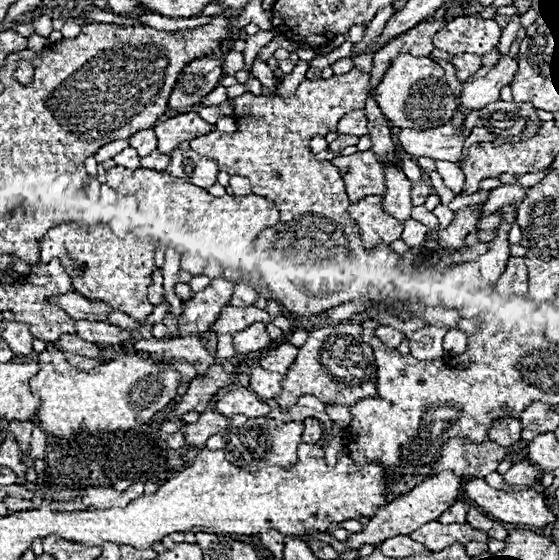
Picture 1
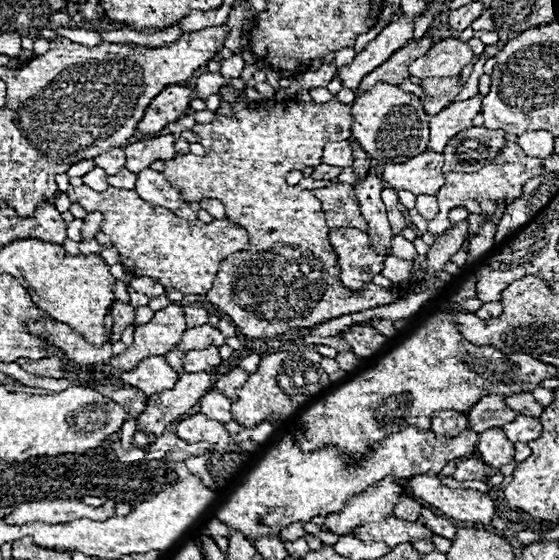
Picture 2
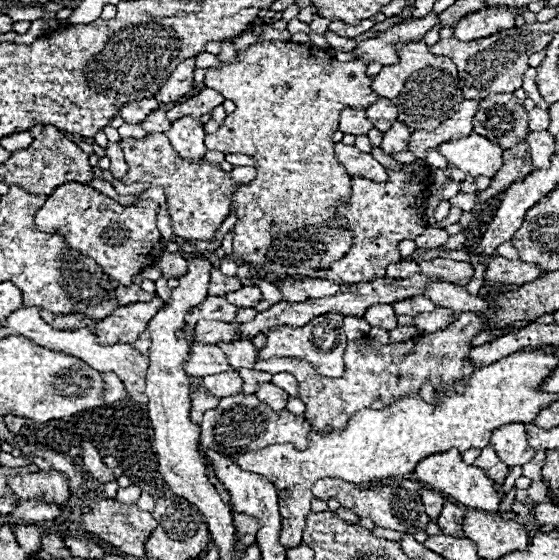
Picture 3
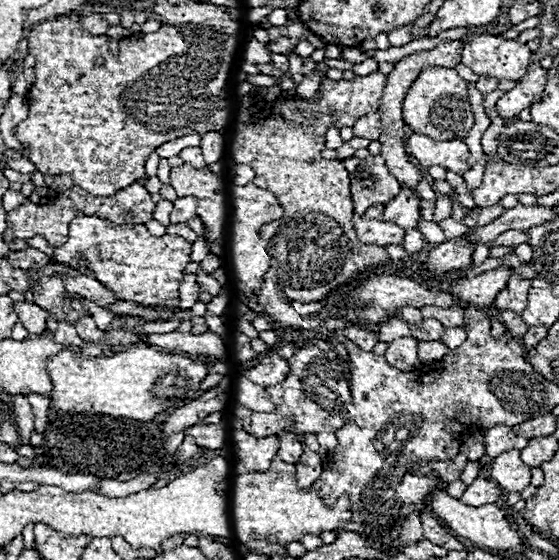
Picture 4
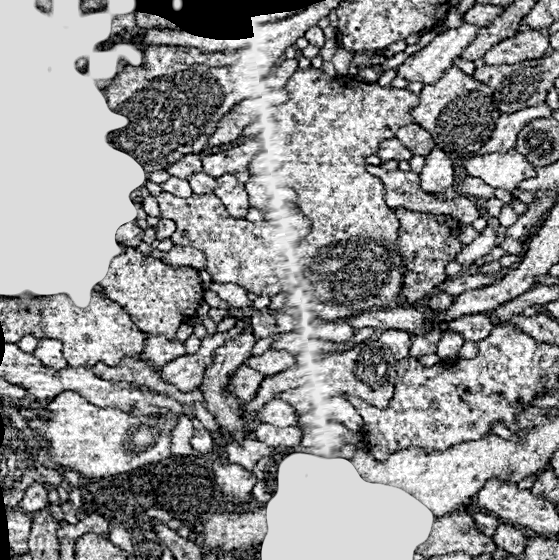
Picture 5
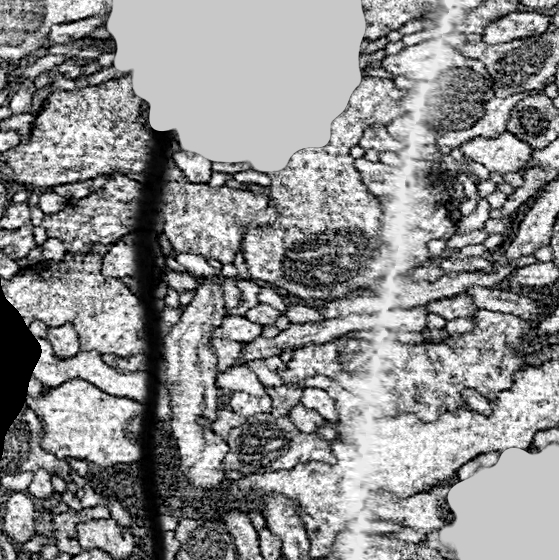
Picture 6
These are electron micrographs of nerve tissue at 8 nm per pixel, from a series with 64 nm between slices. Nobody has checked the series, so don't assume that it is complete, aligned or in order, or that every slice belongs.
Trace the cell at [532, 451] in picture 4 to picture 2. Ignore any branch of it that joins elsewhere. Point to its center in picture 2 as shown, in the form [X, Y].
[525, 428]

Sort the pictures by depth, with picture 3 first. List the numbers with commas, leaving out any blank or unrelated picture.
3, 6, 5, 2, 1, 4

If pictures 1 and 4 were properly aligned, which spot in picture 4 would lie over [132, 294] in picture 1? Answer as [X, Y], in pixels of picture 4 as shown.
[160, 291]

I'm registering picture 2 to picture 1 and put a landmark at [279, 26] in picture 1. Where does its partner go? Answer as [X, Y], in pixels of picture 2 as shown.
[256, 52]

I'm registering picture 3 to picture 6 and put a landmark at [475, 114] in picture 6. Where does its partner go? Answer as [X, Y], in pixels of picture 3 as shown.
[447, 113]

